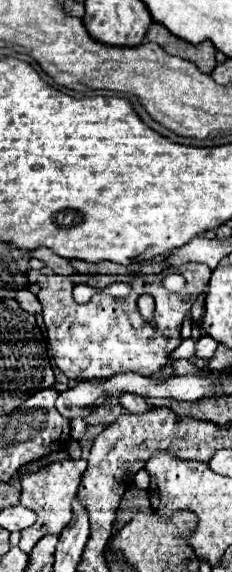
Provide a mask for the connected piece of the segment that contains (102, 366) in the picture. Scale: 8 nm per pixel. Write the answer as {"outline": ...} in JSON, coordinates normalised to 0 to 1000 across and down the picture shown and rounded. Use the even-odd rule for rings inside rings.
{"outline":[[[802,460],[784,467],[733,467],[698,481],[647,481],[621,488],[578,488],[569,509],[543,519],[474,519],[440,509],[440,502],[414,502],[405,491],[388,491],[362,481],[241,481],[224,470],[190,467],[164,474],[121,477],[121,491],[172,498],[164,523],[190,537],[190,565],[207,579],[207,600],[224,624],[241,631],[241,642],[319,666],[422,666],[466,663],[491,652],[526,649],[578,649],[603,656],[664,656],[690,649],[690,642],[716,638],[716,621],[741,617],[776,600],[776,575],[802,547],[819,544],[836,523],[879,509],[879,502],[905,491],[905,467],[871,460]],[[716,477],[767,477],[802,488],[802,498],[784,509],[741,512],[698,502],[698,488]],[[336,495],[388,495],[414,502],[414,516],[371,530],[336,533],[310,523],[310,505]],[[612,512],[655,512],[672,523],[672,544],[655,561],[621,561],[621,554],[595,544],[595,519]]]}

